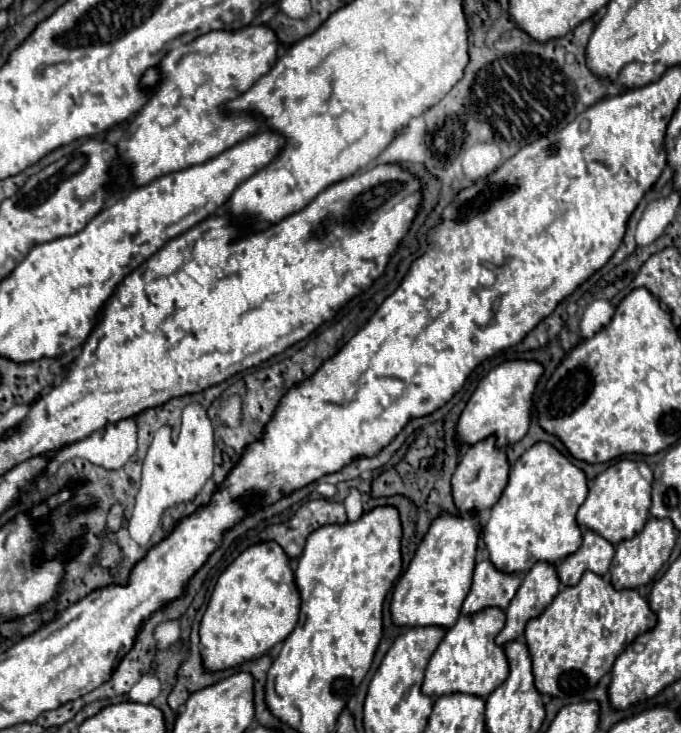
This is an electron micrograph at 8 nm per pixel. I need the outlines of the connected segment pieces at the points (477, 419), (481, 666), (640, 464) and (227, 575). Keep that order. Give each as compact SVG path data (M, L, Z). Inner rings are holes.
M513 359L491 369L477 385L467 407L463 409L457 425L459 441L477 443L489 435L497 435L497 447L507 447L525 437L531 425L531 405L537 381L543 375L543 365L539 361Z
M485 607L473 615L461 615L453 627L447 629L443 641L435 649L425 669L423 693L439 697L447 693L469 693L487 699L509 675L509 661L501 645L495 643L497 633L505 625L505 611L499 607Z
M619 459L599 473L589 489L585 503L577 511L577 523L599 533L613 545L635 537L649 519L651 507L651 469L645 461Z
M265 541L247 547L219 575L207 611L203 615L199 635L201 635L201 655L203 655L205 669L219 671L219 669L241 665L247 659L261 657L275 643L283 641L291 633L291 627L295 627L295 619L299 619L299 591L295 591L293 571L283 547L277 541Z

